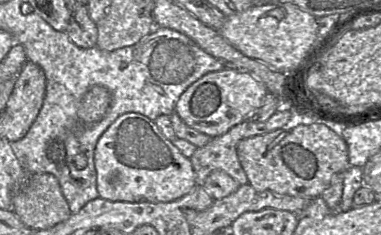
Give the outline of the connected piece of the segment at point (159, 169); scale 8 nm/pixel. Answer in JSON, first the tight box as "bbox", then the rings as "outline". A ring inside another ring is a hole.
{"bbox":[95,113,196,202],"outline":[[[139,113],[121,115],[103,133],[95,149],[99,197],[111,202],[171,202],[196,187],[190,159],[168,140],[156,123]]]}

